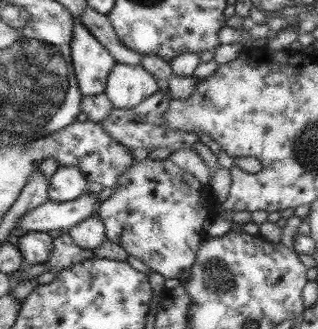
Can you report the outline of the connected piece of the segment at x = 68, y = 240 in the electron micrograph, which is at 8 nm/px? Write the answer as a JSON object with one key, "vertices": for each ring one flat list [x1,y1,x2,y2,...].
{"vertices":[[62,233,52,239,52,249,44,264,56,273,82,260,89,260,91,257,93,257,92,251,77,246,69,233]]}

